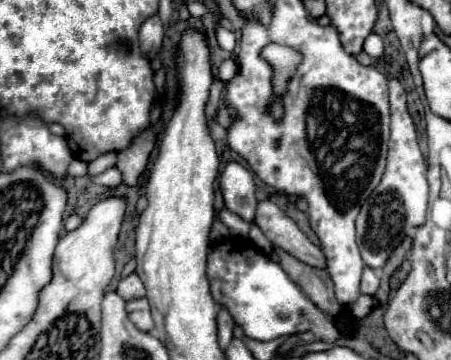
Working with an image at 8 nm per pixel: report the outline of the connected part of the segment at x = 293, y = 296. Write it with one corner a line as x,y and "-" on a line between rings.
215,244
207,258
207,278
211,282
211,294
215,302
231,312
233,320
249,338
273,340
295,334
297,330
311,330
317,340
329,344
339,338
335,322
325,312
315,308
315,304
311,304
311,300
277,262
265,258
255,248

